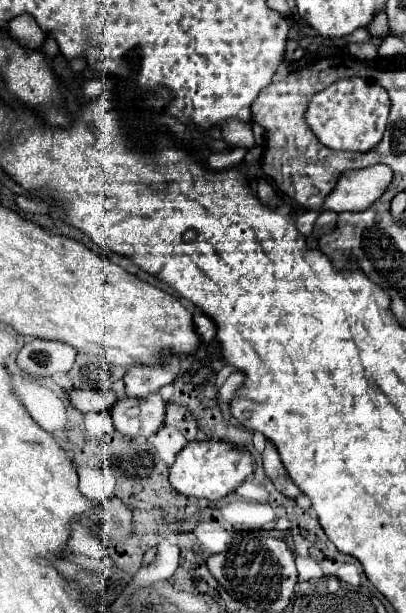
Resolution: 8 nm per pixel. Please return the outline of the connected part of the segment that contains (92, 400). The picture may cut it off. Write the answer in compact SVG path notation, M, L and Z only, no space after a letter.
M75 389L69 393L73 407L83 413L105 411L117 403L117 395L113 391L93 391L93 389Z

